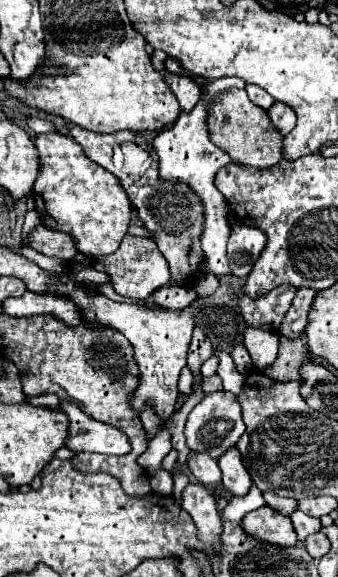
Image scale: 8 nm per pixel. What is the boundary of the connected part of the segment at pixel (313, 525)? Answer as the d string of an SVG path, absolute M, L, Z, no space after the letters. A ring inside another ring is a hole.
M293 510L291 514L289 514L289 518L291 518L291 522L293 522L293 528L295 528L295 532L297 532L297 536L299 536L299 542L303 542L309 534L315 534L315 532L319 532L319 526L321 526L321 522L317 520L317 518L313 518L313 516L307 516L307 514L303 514L301 510Z

